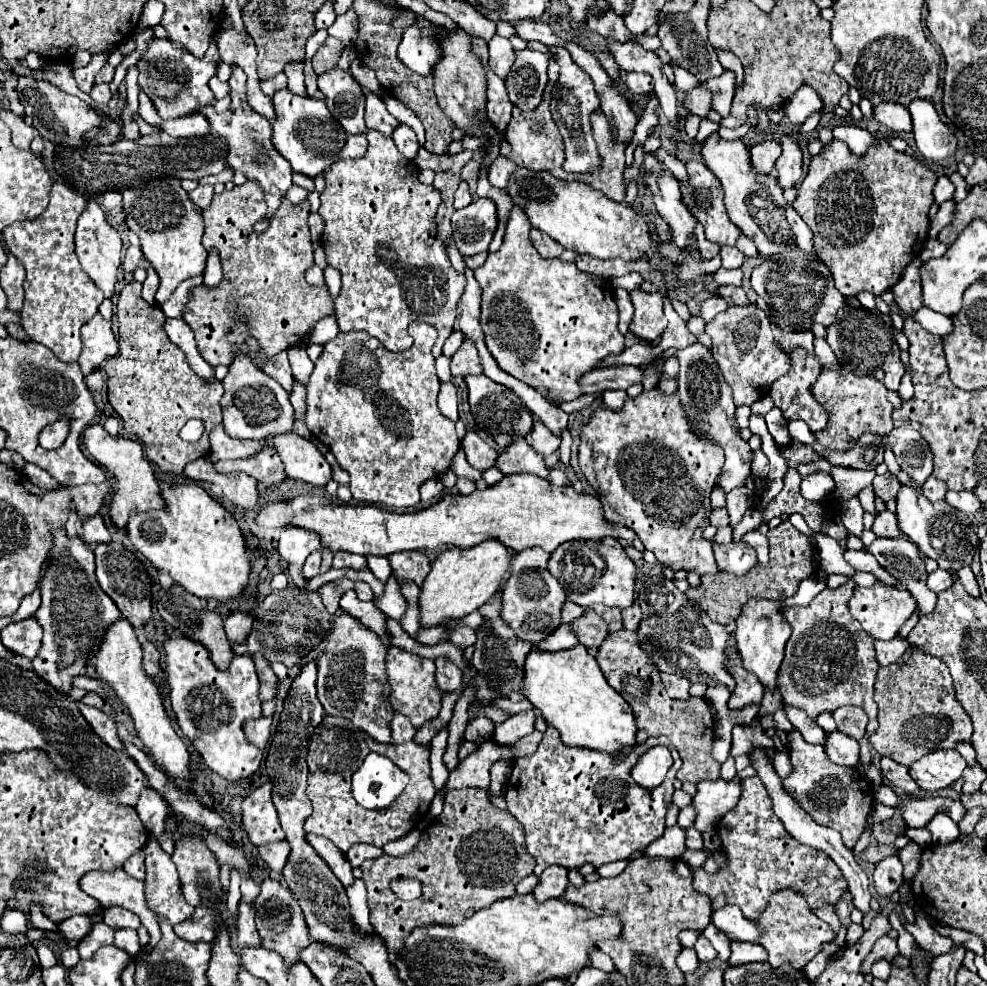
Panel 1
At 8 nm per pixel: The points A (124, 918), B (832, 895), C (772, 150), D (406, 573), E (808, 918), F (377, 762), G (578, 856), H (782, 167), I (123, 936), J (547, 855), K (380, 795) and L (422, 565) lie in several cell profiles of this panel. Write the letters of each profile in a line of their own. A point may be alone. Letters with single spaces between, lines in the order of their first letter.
A
B
C
D L
E
F K
G J
H
I

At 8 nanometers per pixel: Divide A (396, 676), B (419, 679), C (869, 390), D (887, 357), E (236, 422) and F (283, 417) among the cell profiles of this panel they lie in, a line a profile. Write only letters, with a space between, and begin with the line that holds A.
A B
C
D
E F

